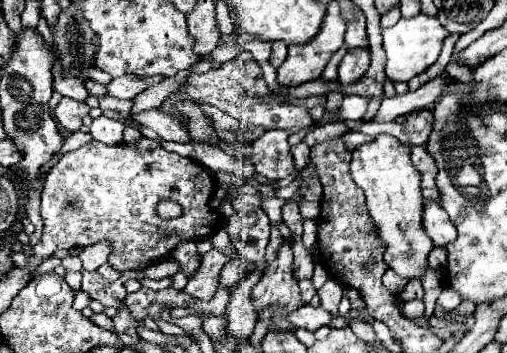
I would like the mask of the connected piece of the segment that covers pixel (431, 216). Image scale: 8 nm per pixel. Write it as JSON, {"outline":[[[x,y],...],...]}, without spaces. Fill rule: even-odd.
{"outline":[[[432,202],[424,204],[422,226],[436,246],[446,246],[450,244],[450,240],[456,240],[456,228],[440,204],[432,204]]]}

